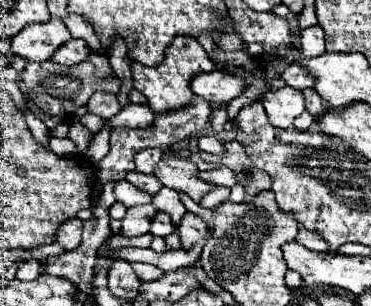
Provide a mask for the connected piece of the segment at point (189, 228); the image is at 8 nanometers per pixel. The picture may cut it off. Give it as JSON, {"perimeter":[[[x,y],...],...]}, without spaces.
{"perimeter":[[[185,212],[185,216],[179,222],[179,236],[183,240],[183,248],[187,250],[191,246],[189,244],[189,238],[203,238],[205,232],[207,232],[205,220],[201,216],[197,216],[197,214]]]}

